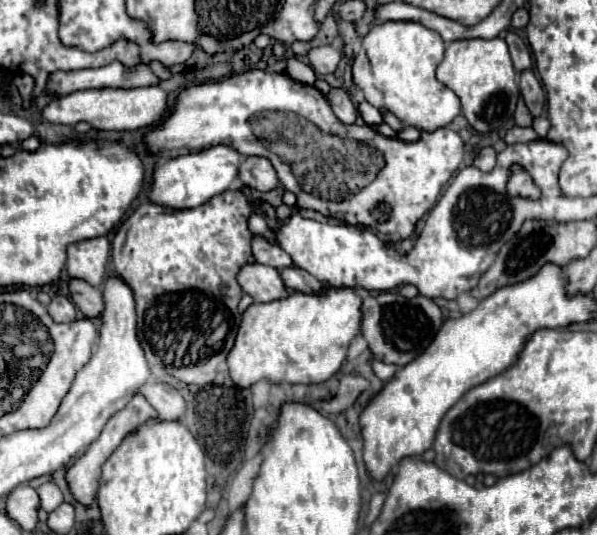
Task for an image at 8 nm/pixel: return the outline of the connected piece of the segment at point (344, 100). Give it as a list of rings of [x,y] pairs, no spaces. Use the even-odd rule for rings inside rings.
[[[332,88],[332,90],[328,92],[326,100],[330,102],[332,112],[336,114],[338,120],[342,120],[344,124],[354,124],[354,122],[356,122],[356,116],[358,116],[358,114],[356,114],[356,108],[354,108],[354,104],[352,104],[352,100],[350,100],[350,96],[348,96],[346,90],[342,90],[342,88]]]

